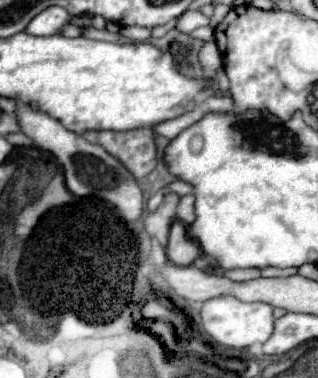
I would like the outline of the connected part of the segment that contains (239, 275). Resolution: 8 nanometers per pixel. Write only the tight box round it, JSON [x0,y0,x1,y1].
[224,268,260,280]

